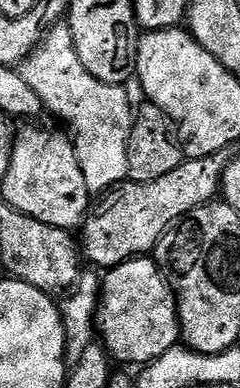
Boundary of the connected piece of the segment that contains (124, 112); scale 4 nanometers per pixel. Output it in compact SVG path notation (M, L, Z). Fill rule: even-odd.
M67 23L47 30L43 41L22 62L18 71L38 94L38 99L50 103L51 108L53 105L57 115L64 117L65 123L69 125L67 128L89 194L103 195L127 181L128 144L134 120L132 97L127 93L127 88L117 87L114 83L102 83L102 79L94 79L94 75L82 67L82 59L78 59L78 51L74 51L74 35L70 35Z

